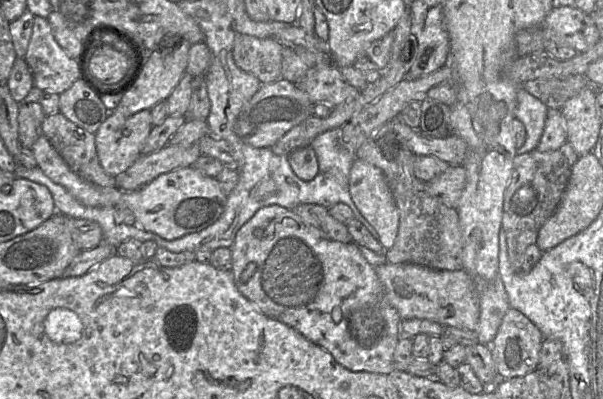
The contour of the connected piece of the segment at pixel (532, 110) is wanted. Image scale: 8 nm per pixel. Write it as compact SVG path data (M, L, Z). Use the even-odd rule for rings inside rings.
M522 86L519 87L514 115L525 125L527 135L525 144L517 150L518 155L537 148L544 132L548 110L549 108L538 98Z

